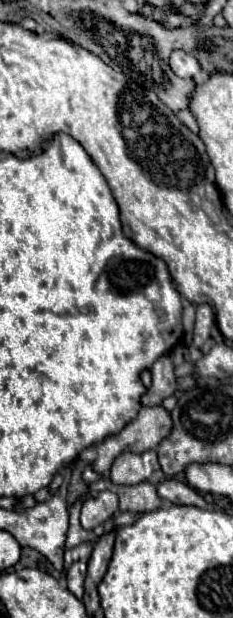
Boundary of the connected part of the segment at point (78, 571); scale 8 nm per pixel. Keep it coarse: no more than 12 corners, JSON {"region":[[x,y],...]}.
{"region":[[75,562],[67,572],[67,588],[81,600],[87,564]]}

